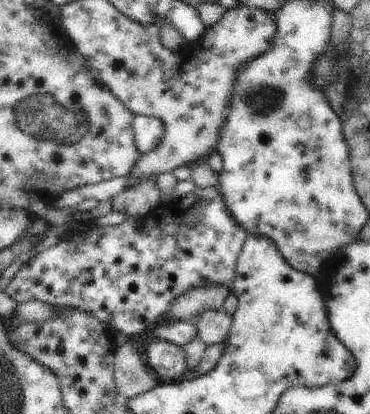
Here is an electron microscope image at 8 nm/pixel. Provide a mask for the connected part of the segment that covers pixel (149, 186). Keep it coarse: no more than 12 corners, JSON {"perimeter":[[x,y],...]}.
{"perimeter":[[157,180],[124,188],[114,210],[139,218],[161,205]]}

